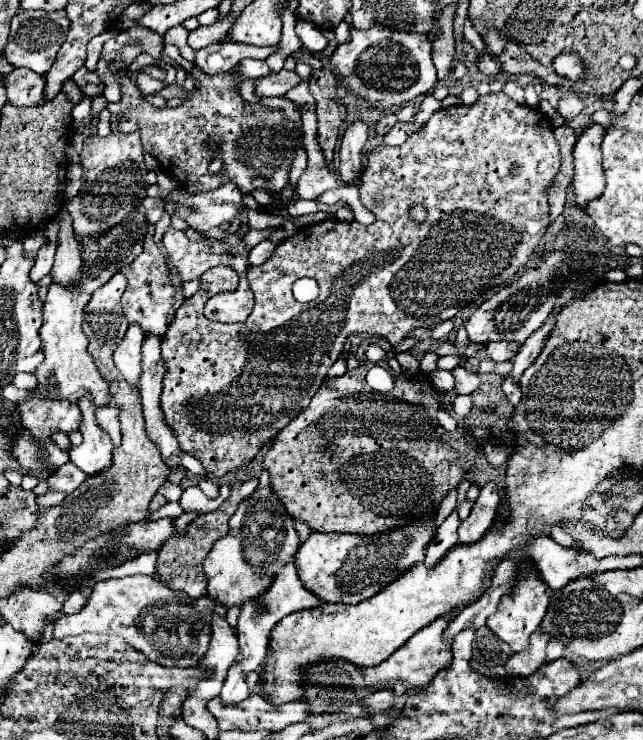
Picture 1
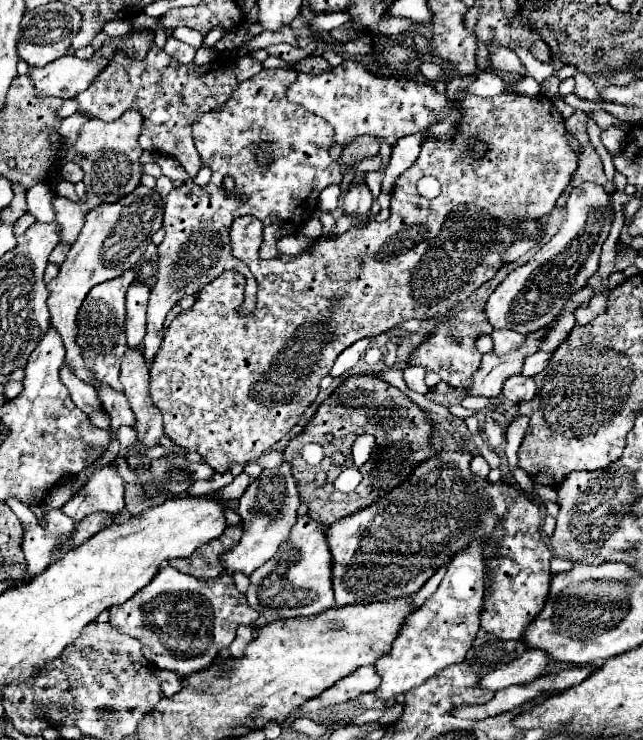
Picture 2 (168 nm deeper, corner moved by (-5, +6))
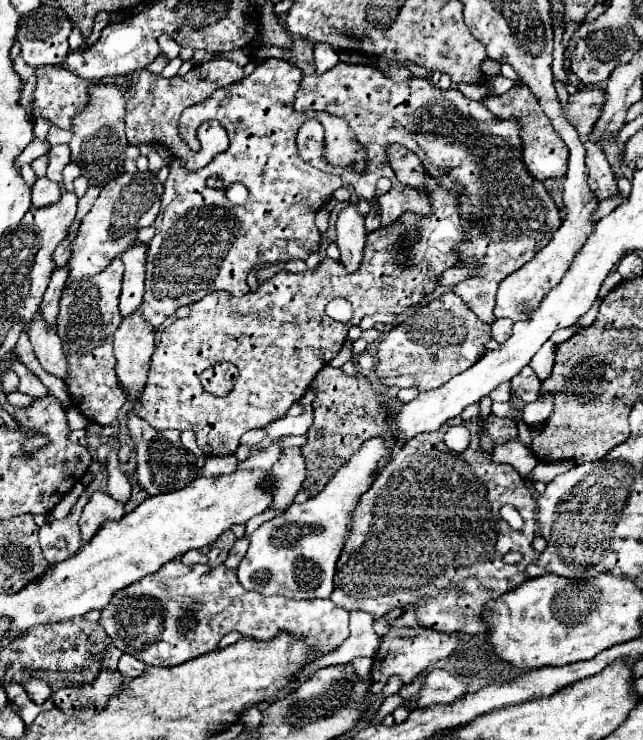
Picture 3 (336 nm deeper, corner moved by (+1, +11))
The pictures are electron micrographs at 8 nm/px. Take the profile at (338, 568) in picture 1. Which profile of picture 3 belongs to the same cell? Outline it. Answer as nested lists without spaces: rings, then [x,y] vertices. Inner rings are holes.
[[[489,414],[487,418],[475,416],[463,422],[459,416],[447,420],[437,432],[415,436],[401,448],[389,464],[381,470],[373,488],[361,496],[361,502],[353,512],[353,530],[343,548],[343,554],[337,562],[335,574],[335,590],[329,596],[333,604],[351,610],[369,612],[375,620],[393,608],[417,606],[415,614],[423,628],[431,628],[437,632],[453,634],[483,634],[485,622],[481,620],[481,612],[485,604],[521,586],[525,578],[525,568],[529,560],[537,560],[539,552],[531,548],[535,538],[535,498],[527,488],[523,476],[511,464],[495,464],[491,460],[491,452],[481,450],[481,434],[487,432],[493,446],[505,444],[511,438],[517,438],[517,424],[509,418],[497,418]],[[463,424],[471,430],[471,444],[463,452],[453,452],[445,446],[443,434],[455,426]],[[511,504],[523,516],[523,532],[515,532],[499,514],[499,510]],[[519,550],[523,560],[519,564],[505,564],[503,556],[507,552]]]

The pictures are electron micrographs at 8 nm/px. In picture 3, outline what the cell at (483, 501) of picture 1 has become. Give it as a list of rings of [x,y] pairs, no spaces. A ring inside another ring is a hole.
[[[409,606],[405,610],[405,614],[397,620],[391,622],[391,632],[387,636],[383,636],[383,642],[377,650],[377,656],[373,658],[373,670],[371,670],[371,678],[373,678],[373,686],[371,686],[371,692],[373,694],[379,694],[383,690],[383,686],[387,684],[387,680],[397,674],[403,678],[405,684],[409,684],[413,678],[417,678],[423,670],[427,670],[429,666],[433,666],[435,662],[447,658],[457,646],[457,634],[443,634],[443,632],[435,632],[435,630],[429,630],[429,628],[423,628],[419,626],[417,618],[415,618],[415,608]],[[403,626],[411,626],[415,628],[419,634],[415,638],[399,638],[399,630]]]

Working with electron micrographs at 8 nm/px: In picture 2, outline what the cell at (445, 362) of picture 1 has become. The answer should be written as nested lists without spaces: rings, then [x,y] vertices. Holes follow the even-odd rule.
[[[501,329],[501,331],[493,331],[491,333],[493,339],[493,351],[495,353],[509,353],[511,349],[517,349],[517,345],[523,345],[525,337],[511,331],[511,329]]]

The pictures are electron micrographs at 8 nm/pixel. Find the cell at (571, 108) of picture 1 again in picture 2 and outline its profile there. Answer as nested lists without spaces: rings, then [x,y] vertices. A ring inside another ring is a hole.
[[[575,73],[575,95],[579,99],[585,99],[585,101],[595,101],[599,103],[599,91],[595,89],[593,85],[593,79],[589,75],[583,75],[583,73]]]

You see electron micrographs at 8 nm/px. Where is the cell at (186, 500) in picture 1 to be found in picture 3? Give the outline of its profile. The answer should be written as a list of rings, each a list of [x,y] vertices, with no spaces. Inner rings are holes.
[[[275,438],[275,440],[271,440],[271,444],[269,444],[269,446],[261,446],[261,448],[257,450],[257,454],[253,454],[249,460],[241,462],[241,464],[239,464],[239,470],[253,468],[253,466],[255,466],[255,462],[257,462],[257,468],[261,468],[261,470],[269,472],[269,468],[277,462],[277,458],[281,456],[281,452],[283,452],[281,438]]]

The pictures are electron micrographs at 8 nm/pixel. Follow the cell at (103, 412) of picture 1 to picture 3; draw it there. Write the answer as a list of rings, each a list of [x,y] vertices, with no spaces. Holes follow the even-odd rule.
[[[41,310],[37,312],[37,316],[33,316],[33,320],[27,328],[27,336],[33,344],[35,356],[41,362],[41,366],[49,374],[65,378],[67,376],[67,360],[61,350],[61,340],[57,336],[55,326],[49,328],[49,324],[45,324],[45,320],[41,320]]]

